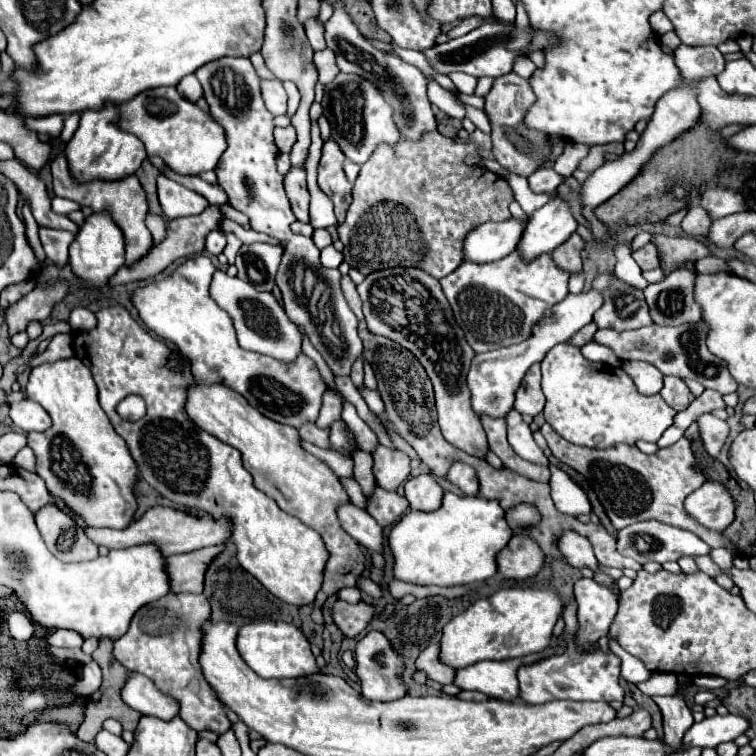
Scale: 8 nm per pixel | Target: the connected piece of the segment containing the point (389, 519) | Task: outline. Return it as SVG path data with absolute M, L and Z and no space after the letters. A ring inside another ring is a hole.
M381 487L375 489L373 497L369 497L369 503L367 503L369 515L375 517L375 521L381 527L397 523L407 509L409 509L409 503L405 497L401 497L399 493L393 493L393 491L391 493L381 491Z

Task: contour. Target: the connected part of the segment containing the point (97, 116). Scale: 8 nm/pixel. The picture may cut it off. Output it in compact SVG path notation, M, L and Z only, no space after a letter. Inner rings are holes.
M107 103L103 109L83 111L79 129L75 131L73 139L65 145L65 153L69 159L71 173L77 181L123 179L135 173L147 157L143 143L133 133L127 133L119 127L119 111L117 111L117 105L113 103Z

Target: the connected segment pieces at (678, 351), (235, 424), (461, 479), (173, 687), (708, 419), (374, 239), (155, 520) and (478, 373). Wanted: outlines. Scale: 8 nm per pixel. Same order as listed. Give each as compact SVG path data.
M701 319L699 323L683 323L683 325L649 325L635 331L611 331L611 329L599 329L593 337L595 343L607 345L613 349L613 353L621 359L641 359L651 365L655 365L663 375L675 375L681 379L693 379L699 381L705 389L715 389L721 395L737 391L737 381L731 377L727 363L723 359L717 359L705 345L707 341L707 323Z
M195 383L191 389L187 389L185 411L197 429L211 433L219 441L241 451L245 469L251 473L253 485L259 491L275 499L275 503L285 513L301 519L305 525L309 525L323 537L325 547L329 551L329 561L325 571L325 583L321 593L317 595L317 603L325 603L327 597L339 593L345 587L357 587L357 577L361 575L361 569L365 571L367 557L363 553L361 561L359 543L343 531L337 519L337 507L349 503L349 495L327 463L299 447L297 429L267 419L255 407L251 407L247 399L243 399L243 395L223 383Z
M455 461L449 467L449 471L445 475L445 481L453 483L455 487L459 487L467 495L477 495L477 491L479 491L479 481L477 481L475 469L469 467L467 463L461 463L461 461Z
M169 593L163 599L141 607L135 613L129 631L115 641L113 655L129 671L149 677L161 691L167 691L167 695L175 695L181 703L179 717L183 717L185 723L191 725L195 731L213 729L221 735L231 729L231 721L227 719L225 705L219 703L219 697L205 681L199 665L203 625L205 621L209 621L209 617L211 605L205 595L179 593L177 597L175 593Z
M701 415L697 419L699 423L699 431L701 431L701 439L703 439L703 445L707 449L707 453L711 457L717 457L721 453L721 447L725 445L727 441L727 435L729 435L729 425L727 421L721 421L717 419L715 415Z
M427 131L419 137L419 141L411 141L411 139L405 139L401 137L395 145L379 145L369 161L361 167L361 173L353 185L353 203L347 211L347 219L337 227L339 231L339 239L343 241L345 249L343 249L343 255L345 255L345 261L349 263L349 267L355 267L357 271L361 271L363 275L369 275L371 271L375 269L387 269L387 267L419 267L423 271L427 271L429 275L433 275L435 279L441 279L445 275L449 275L451 271L455 271L463 261L465 261L465 255L463 255L463 241L467 237L469 231L473 231L475 227L479 227L481 223L487 223L487 221L503 221L503 219L509 219L509 203L513 201L513 191L509 189L507 181L501 179L499 175L491 173L489 169L485 167L467 167L463 163L463 157L465 155L477 155L477 145L475 143L465 143L461 139L447 139L443 137L441 133L437 131Z
M155 505L151 509L147 509L143 513L141 519L133 521L127 529L85 529L87 535L91 539L95 539L97 545L105 545L109 549L125 549L131 545L143 545L143 543L151 543L155 541L159 545L159 549L163 551L165 557L175 555L175 553L189 553L195 549L203 549L209 545L219 545L229 541L231 537L231 519L229 517L211 517L211 515L193 515L181 509L173 509L173 507L163 507L163 505Z
M589 289L589 291L577 293L577 295L569 293L561 303L551 307L551 311L547 311L547 315L535 325L533 337L529 341L523 341L513 347L503 347L503 349L495 349L489 353L475 355L475 359L471 361L469 373L467 373L467 385L471 391L471 403L473 403L473 409L477 411L477 415L485 413L491 417L505 417L507 411L513 409L515 389L519 387L525 371L533 363L541 361L551 347L555 347L557 343L565 343L581 327L591 323L593 313L601 305L603 305L603 293L597 289Z

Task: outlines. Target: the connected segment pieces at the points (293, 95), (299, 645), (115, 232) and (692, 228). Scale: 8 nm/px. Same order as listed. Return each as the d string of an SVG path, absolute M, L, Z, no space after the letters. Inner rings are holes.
M286 81L283 83L284 89L288 94L288 102L289 106L291 105L292 114L294 114L299 106L300 102L300 94L296 87L296 85L290 81Z
M259 621L243 625L237 637L237 649L243 661L265 679L299 679L305 675L321 673L309 649L307 637L291 623L285 621Z
M107 211L91 213L85 217L83 225L79 227L75 241L69 247L69 263L73 267L73 273L83 279L87 285L103 287L107 285L107 279L115 275L119 265L125 263L125 237L119 225L113 221L113 217Z
M694 205L690 207L681 222L681 228L686 234L698 238L707 235L711 223L712 220L709 215L707 215L707 211L700 205Z

